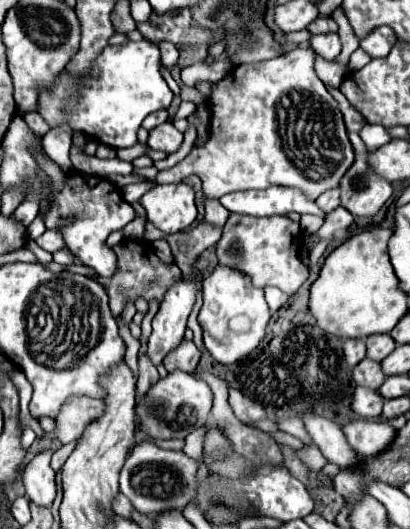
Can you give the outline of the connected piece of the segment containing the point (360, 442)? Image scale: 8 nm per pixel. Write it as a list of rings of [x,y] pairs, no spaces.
[[[356,419],[344,425],[344,435],[348,443],[362,453],[364,457],[378,455],[390,439],[394,439],[394,427],[386,421],[374,421],[374,419]]]

